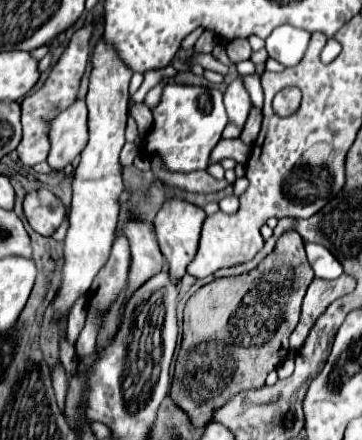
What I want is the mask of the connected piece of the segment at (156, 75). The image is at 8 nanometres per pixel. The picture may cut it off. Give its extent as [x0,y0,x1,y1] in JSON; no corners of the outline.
[131,65,177,103]

